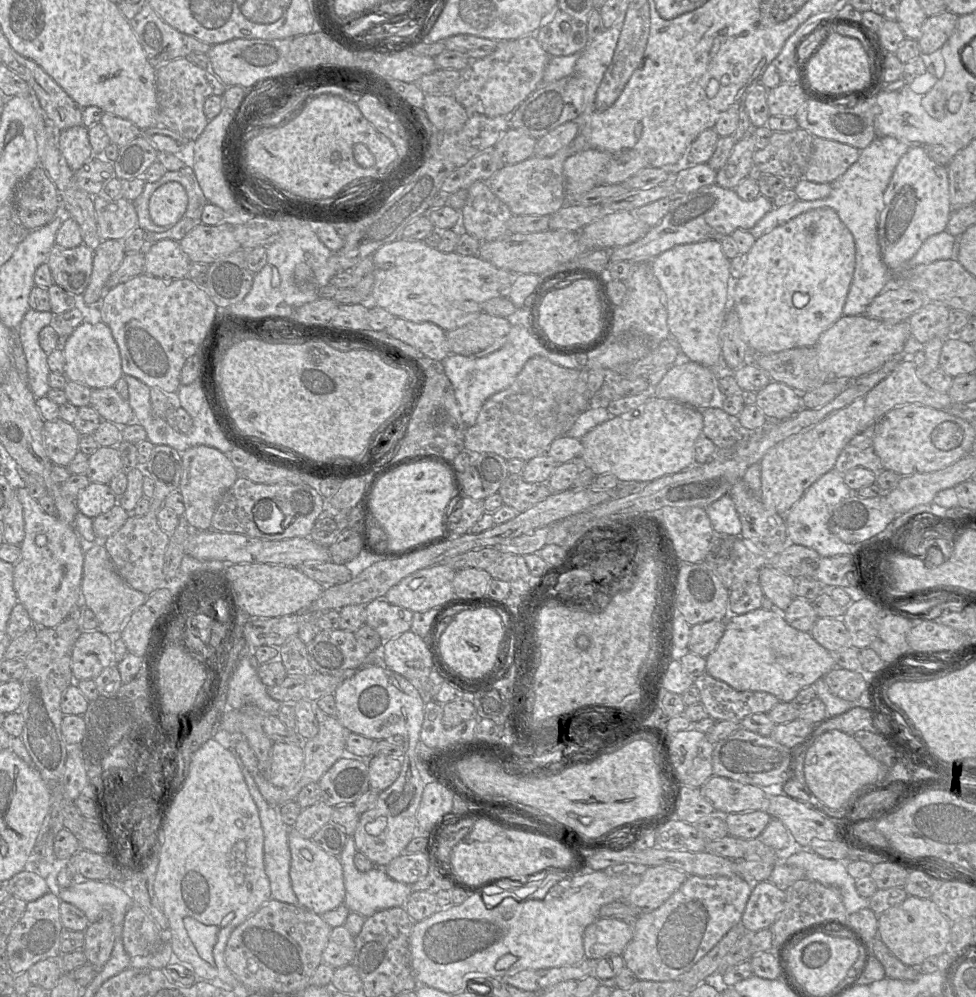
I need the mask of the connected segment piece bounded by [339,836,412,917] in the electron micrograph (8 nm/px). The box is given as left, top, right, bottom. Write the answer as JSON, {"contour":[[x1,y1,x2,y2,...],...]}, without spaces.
{"contour":[[347,836,345,846,339,855,345,886,344,905,351,912,359,913,364,917,369,917,384,909,404,907,404,904,412,893,410,885,390,878,386,874,384,867,374,866,367,872,359,871,354,864,354,856,356,852,357,849,353,836]]}

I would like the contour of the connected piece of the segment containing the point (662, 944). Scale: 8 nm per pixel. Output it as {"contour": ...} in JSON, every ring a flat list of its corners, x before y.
{"contour":[[689,875,680,888,659,908,637,916,635,920,629,921,633,925,633,937,627,944,622,957,625,967,629,968,639,980,649,981,671,981,678,979,682,974,689,971,701,958,703,958,718,942,736,925,741,923,741,919,746,908,747,902,752,892,752,883,742,876,718,876,718,877,701,877,697,875]]}

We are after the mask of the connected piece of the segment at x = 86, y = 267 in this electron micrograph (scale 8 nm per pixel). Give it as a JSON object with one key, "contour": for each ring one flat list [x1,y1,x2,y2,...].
{"contour":[[84,243,71,249,55,244,47,262,54,284,81,297,90,282,93,254,94,251]]}

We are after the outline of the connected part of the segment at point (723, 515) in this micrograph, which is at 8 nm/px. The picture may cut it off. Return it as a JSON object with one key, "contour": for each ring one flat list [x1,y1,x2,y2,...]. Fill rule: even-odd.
{"contour":[[728,493,711,503,705,510,716,535,740,536,741,522]]}

